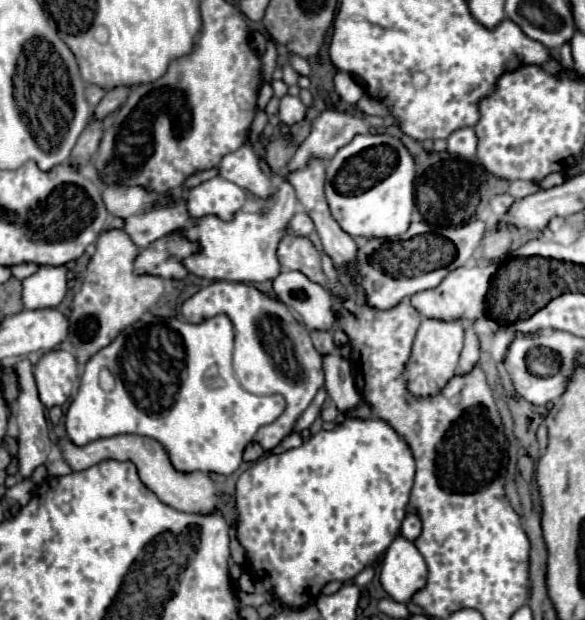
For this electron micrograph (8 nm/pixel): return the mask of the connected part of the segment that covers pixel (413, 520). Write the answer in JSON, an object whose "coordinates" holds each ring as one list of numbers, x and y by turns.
{"coordinates":[[408,513,402,521,402,529,400,529,400,535,406,537,408,541,414,541,418,535,420,535,420,519,416,513]]}

